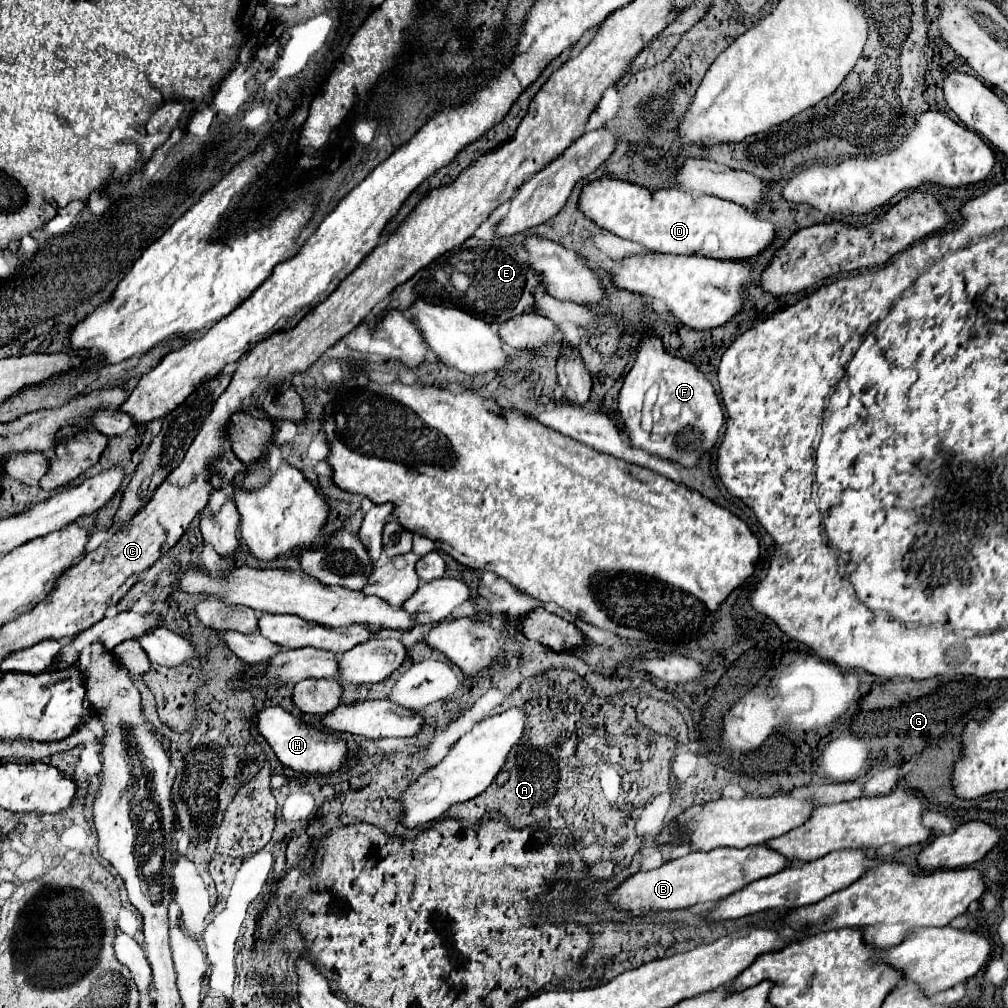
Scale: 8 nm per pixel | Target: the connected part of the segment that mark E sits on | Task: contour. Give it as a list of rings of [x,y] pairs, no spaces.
[[[471,237],[461,243],[461,247],[453,247],[415,273],[407,283],[399,285],[395,289],[397,299],[391,301],[389,307],[397,307],[407,313],[415,299],[425,299],[429,303],[465,309],[489,325],[499,325],[513,315],[533,313],[533,289],[537,287],[541,287],[541,283],[523,253],[513,247],[499,247],[493,241],[479,241]]]

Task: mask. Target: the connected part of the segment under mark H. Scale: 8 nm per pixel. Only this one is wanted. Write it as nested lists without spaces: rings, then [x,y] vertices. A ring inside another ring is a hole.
[[[267,707],[267,709],[259,711],[257,713],[257,731],[259,731],[259,735],[265,737],[271,751],[275,753],[275,757],[283,765],[287,765],[295,771],[331,773],[331,771],[341,769],[349,757],[347,743],[343,739],[339,739],[337,735],[331,735],[327,731],[319,731],[317,727],[305,723],[301,717],[291,715],[289,711],[281,709],[281,707]]]

